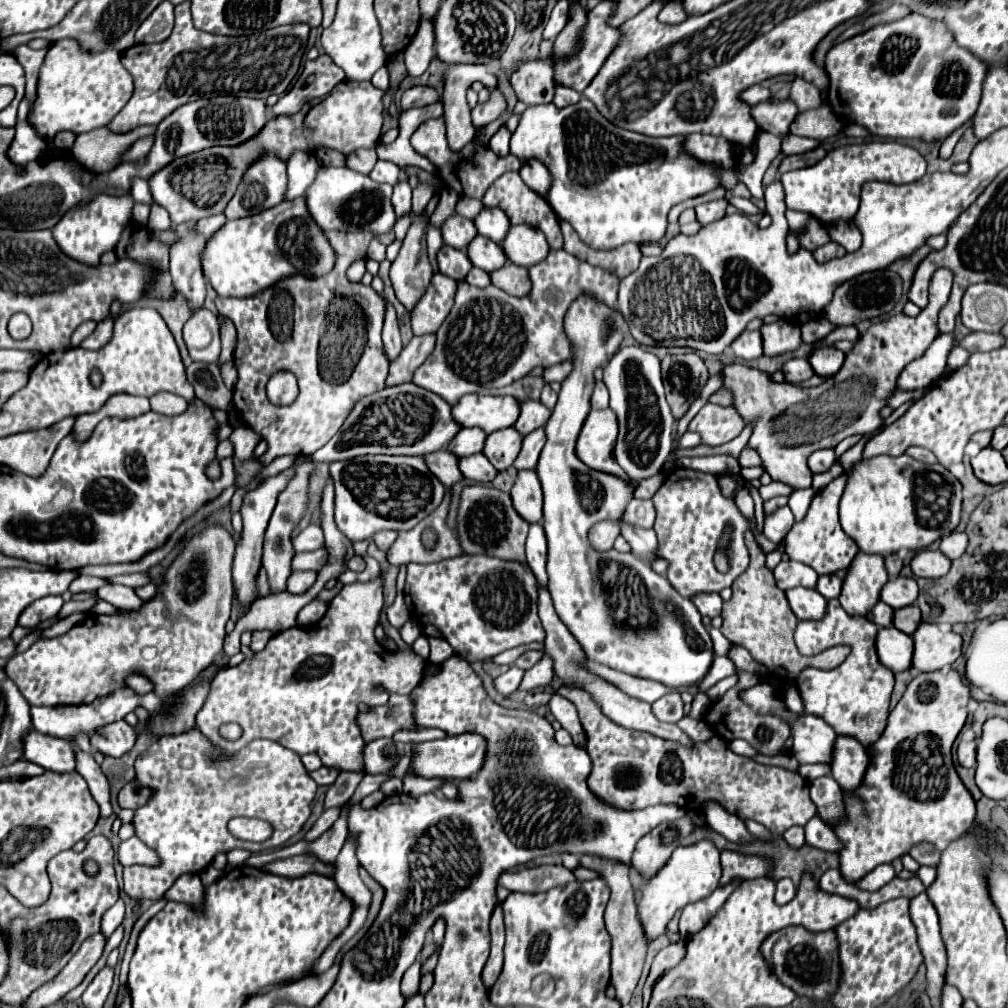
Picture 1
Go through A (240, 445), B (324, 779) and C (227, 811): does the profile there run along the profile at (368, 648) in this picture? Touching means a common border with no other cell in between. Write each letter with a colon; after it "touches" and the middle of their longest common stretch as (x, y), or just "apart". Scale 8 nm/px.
A: apart
B: touches (331, 768)
C: touches (267, 739)

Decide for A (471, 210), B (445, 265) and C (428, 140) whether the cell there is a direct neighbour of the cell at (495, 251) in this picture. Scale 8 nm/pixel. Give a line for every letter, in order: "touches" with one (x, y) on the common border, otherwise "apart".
A: apart
B: touches (468, 258)
C: apart

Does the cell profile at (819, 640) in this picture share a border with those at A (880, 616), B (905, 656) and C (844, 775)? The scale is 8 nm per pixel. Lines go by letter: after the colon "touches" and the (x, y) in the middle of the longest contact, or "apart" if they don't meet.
A: touches (872, 622)
B: touches (877, 654)
C: touches (855, 739)

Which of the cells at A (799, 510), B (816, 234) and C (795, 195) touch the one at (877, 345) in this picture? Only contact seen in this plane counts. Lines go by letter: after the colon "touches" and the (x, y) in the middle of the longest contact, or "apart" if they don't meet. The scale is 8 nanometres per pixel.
A: touches (802, 488)
B: apart
C: apart

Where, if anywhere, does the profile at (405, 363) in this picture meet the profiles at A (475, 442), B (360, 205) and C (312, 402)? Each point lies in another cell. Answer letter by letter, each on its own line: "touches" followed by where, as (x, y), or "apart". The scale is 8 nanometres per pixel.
A: apart
B: apart
C: touches (387, 374)

